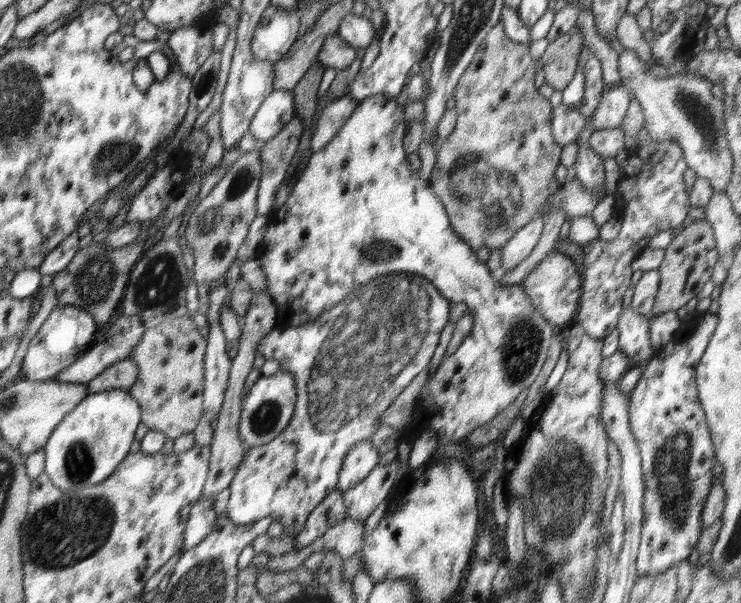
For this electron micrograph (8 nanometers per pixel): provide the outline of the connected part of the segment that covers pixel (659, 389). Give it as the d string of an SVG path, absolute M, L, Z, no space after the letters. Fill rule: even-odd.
M702 312L692 318L688 336L682 344L674 346L670 354L670 343L663 345L643 367L642 376L630 396L630 433L640 449L640 462L644 473L644 511L641 541L637 552L637 577L651 574L656 576L666 572L668 567L688 559L697 548L701 532L701 514L712 490L712 468L716 464L712 436L708 429L705 412L698 399L696 368L710 342L719 321L717 313Z

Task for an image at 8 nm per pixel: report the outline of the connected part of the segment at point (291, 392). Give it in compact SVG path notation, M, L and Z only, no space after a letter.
M278 370L273 376L261 375L254 385L245 389L241 400L240 439L249 447L259 447L276 440L290 424L296 406L296 377Z

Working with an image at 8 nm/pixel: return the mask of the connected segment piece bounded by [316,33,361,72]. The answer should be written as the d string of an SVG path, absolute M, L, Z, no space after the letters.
M332 34L325 40L316 61L322 66L335 68L338 72L350 66L354 58L360 55L361 51L352 48L338 34Z

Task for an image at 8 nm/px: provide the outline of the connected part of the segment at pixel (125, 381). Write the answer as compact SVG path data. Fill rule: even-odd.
M127 359L106 368L96 378L89 380L86 384L86 390L88 390L89 395L111 389L130 390L132 385L136 383L136 377L138 377L136 362Z

